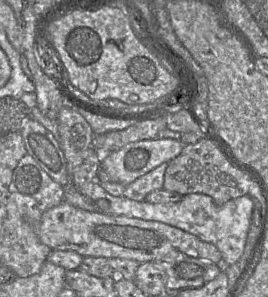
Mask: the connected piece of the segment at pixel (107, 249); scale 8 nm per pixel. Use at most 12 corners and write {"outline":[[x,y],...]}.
{"outline":[[65,201],[39,239],[83,257],[154,262],[182,252],[222,264],[215,245],[158,221]]}

